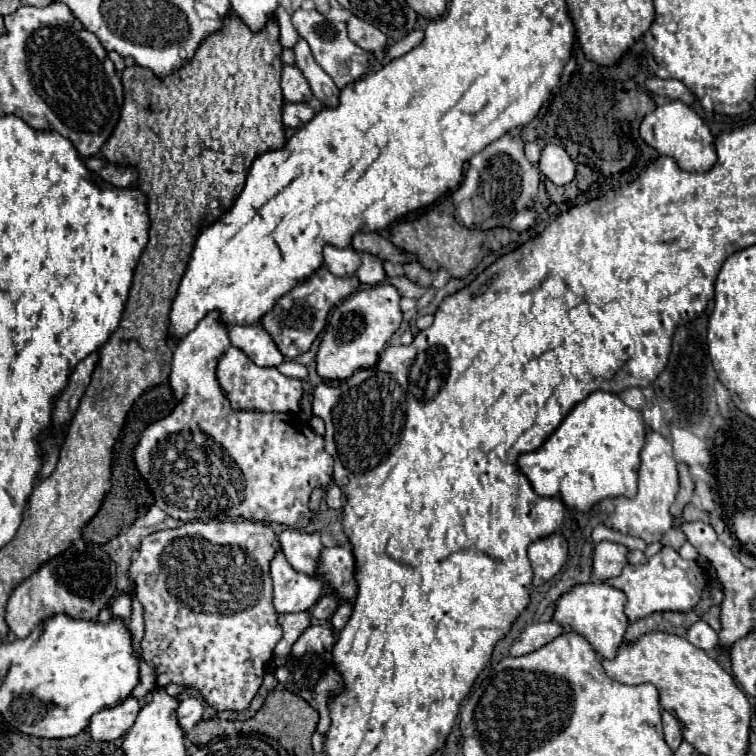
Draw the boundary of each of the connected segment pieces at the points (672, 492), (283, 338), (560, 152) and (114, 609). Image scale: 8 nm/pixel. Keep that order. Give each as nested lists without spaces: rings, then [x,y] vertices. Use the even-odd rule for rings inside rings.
[[[647,428],[647,442],[641,452],[641,468],[639,468],[639,492],[635,498],[615,498],[615,512],[607,516],[603,522],[607,528],[617,530],[621,534],[629,534],[635,538],[643,538],[647,544],[659,542],[661,536],[677,524],[677,520],[669,514],[669,508],[679,492],[677,480],[677,460],[673,456],[671,442],[661,434],[655,434]]]
[[[321,266],[317,272],[313,272],[307,280],[299,282],[289,292],[289,312],[271,310],[261,318],[261,326],[267,330],[267,334],[273,338],[273,342],[277,344],[279,352],[285,358],[297,358],[311,348],[313,340],[319,336],[319,332],[323,330],[323,326],[327,322],[329,310],[339,300],[343,300],[347,294],[357,292],[357,288],[359,288],[359,280],[355,276],[339,278],[339,276],[331,274],[327,266]]]
[[[545,146],[541,152],[539,168],[553,184],[567,184],[571,176],[575,176],[575,164],[563,146]]]
[[[129,594],[117,596],[111,606],[111,614],[117,618],[129,618],[131,616],[131,596]]]

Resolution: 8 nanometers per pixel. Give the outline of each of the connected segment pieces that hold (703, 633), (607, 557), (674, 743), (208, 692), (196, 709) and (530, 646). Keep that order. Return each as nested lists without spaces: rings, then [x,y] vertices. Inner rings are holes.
[[[703,620],[695,622],[695,624],[689,628],[689,632],[687,632],[687,640],[689,640],[691,644],[699,646],[699,648],[705,650],[705,652],[715,650],[717,644],[719,644],[719,636],[717,636],[717,632],[715,632],[707,622],[703,622]]]
[[[599,542],[595,546],[595,552],[593,552],[591,576],[599,582],[607,582],[607,580],[619,576],[619,572],[627,564],[625,554],[627,554],[627,548],[621,546],[621,544]]]
[[[663,710],[663,728],[665,728],[665,742],[669,744],[671,750],[677,750],[679,744],[683,742],[683,730],[679,720],[667,710]]]
[[[195,520],[195,522],[185,522],[179,528],[161,530],[161,532],[155,532],[155,534],[143,538],[139,552],[133,556],[135,560],[131,564],[131,580],[135,582],[135,596],[145,608],[145,636],[141,640],[141,656],[147,664],[151,664],[157,670],[157,686],[167,686],[173,682],[173,684],[195,688],[201,694],[201,698],[209,706],[213,706],[217,712],[249,708],[251,700],[255,698],[257,690],[261,688],[265,668],[273,658],[273,648],[283,638],[283,630],[281,630],[279,620],[277,620],[279,614],[273,606],[273,580],[269,576],[269,562],[273,560],[273,556],[279,548],[281,548],[281,544],[277,540],[277,534],[267,524],[251,522],[251,520],[243,520],[243,522],[217,522],[217,520],[201,522],[201,520]]]
[[[189,696],[185,700],[181,700],[179,708],[177,708],[177,716],[179,716],[179,724],[185,732],[189,732],[203,716],[203,700],[199,696]]]
[[[537,622],[537,624],[529,624],[513,642],[509,654],[511,656],[523,656],[529,652],[539,650],[541,646],[545,646],[547,642],[551,642],[553,638],[557,638],[563,632],[563,626],[559,626],[557,622]]]

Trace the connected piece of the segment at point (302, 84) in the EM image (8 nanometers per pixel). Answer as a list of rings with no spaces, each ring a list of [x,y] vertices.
[[[283,66],[283,98],[287,102],[309,102],[313,98],[313,92],[303,76],[303,72],[297,66]]]

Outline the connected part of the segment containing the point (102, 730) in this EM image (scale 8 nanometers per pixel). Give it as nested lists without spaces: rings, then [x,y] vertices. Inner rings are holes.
[[[129,696],[123,704],[97,712],[89,724],[91,738],[101,740],[101,742],[111,742],[111,740],[125,736],[129,732],[129,728],[133,726],[133,722],[139,714],[139,708],[141,708],[139,700],[135,696]]]

